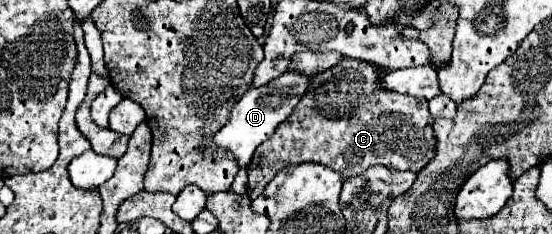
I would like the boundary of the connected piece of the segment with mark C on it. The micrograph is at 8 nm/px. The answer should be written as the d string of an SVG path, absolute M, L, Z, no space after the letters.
M345 57L337 67L313 77L305 97L293 109L293 115L277 127L271 139L257 147L249 163L249 199L257 199L267 183L287 165L297 163L321 163L341 173L341 177L363 175L373 165L383 165L389 171L413 171L419 173L435 157L435 135L431 129L431 113L427 101L421 97L407 97L379 89L377 67L361 63L359 59Z

